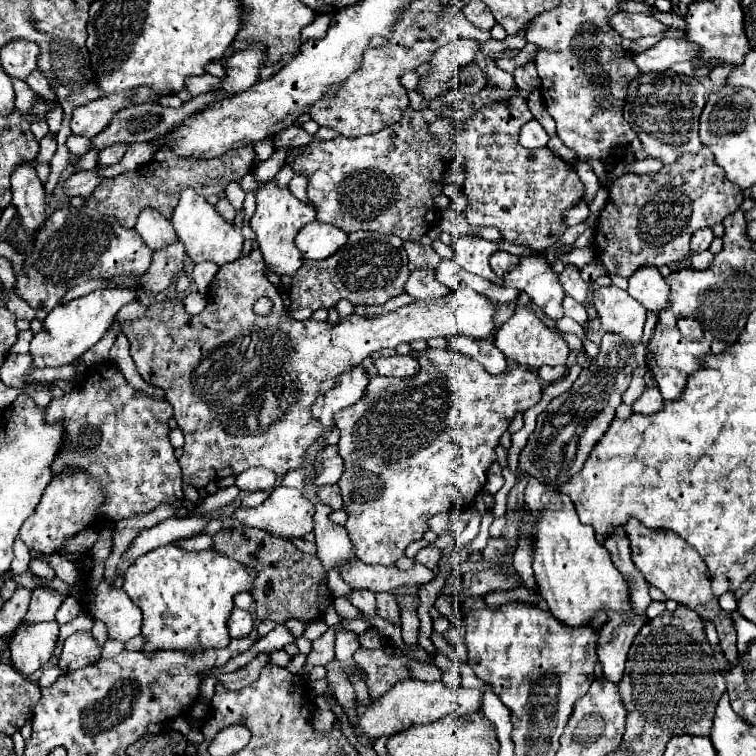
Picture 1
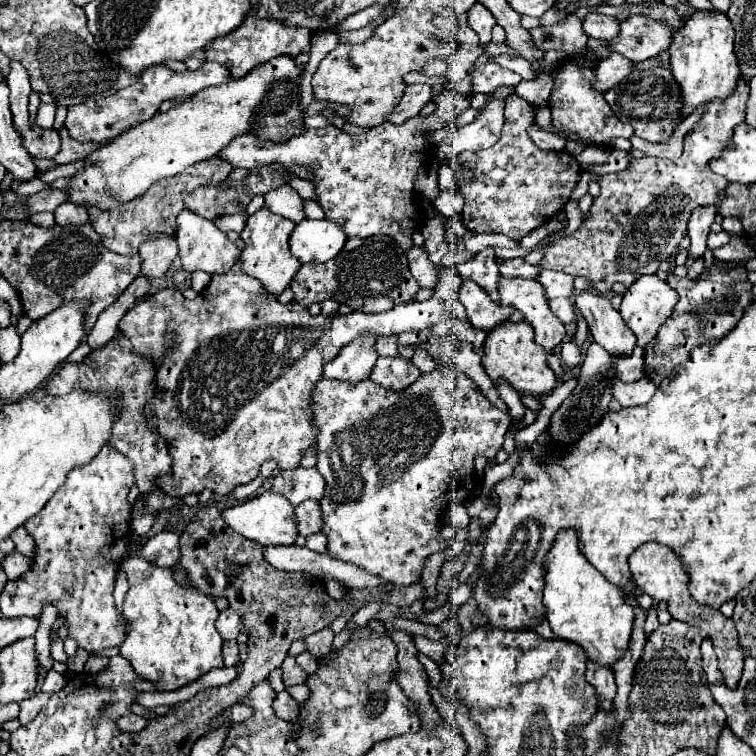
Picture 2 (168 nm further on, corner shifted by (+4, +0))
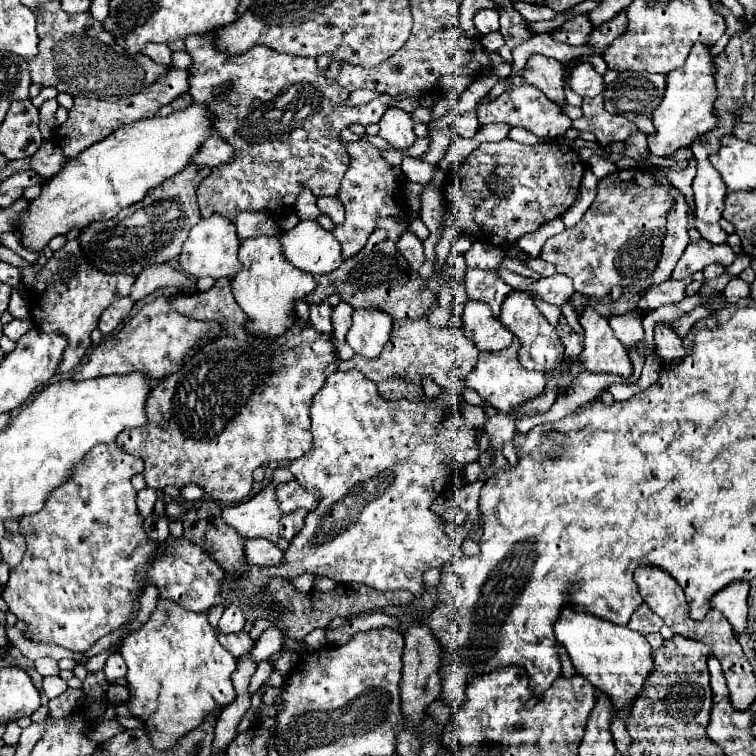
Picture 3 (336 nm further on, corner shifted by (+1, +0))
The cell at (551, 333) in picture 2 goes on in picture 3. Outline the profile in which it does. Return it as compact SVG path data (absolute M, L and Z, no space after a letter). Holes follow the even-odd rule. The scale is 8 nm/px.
M513 290L513 294L509 294L509 298L503 302L501 306L501 324L513 332L513 336L521 342L519 348L519 362L527 368L527 370L535 370L535 372L549 372L553 368L557 368L563 360L565 360L565 348L559 340L559 334L555 332L555 328L545 320L545 316L535 308L533 298L525 292L517 292Z

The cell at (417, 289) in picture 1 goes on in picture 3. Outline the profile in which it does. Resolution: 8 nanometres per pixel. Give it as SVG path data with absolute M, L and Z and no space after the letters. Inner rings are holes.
M403 232L397 240L397 248L401 250L401 254L405 256L405 260L409 262L409 266L417 272L425 260L425 254L423 254L423 242L413 234L413 232Z

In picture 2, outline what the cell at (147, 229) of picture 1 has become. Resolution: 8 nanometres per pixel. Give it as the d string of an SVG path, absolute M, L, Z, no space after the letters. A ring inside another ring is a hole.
M150 234L146 242L140 244L142 274L148 278L160 278L172 266L172 260L178 256L178 242L174 236Z

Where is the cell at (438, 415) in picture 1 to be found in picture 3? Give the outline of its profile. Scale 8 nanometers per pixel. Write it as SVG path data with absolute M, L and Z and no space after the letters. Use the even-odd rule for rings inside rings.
M349 370L349 372L333 372L325 384L321 386L321 390L313 396L313 404L311 404L311 434L313 434L313 448L309 454L305 454L303 458L291 462L291 472L295 476L295 480L305 488L309 490L315 498L319 498L319 504L313 512L307 514L305 518L305 528L289 542L289 548L283 552L283 560L281 564L277 566L271 566L271 568L265 568L265 566L245 566L243 574L239 576L239 582L235 586L235 596L237 596L237 602L245 602L247 598L251 598L253 594L257 594L259 590L263 590L269 580L273 578L283 578L283 580L293 580L305 572L309 574L315 574L315 576L327 576L339 584L345 584L345 582L359 582L359 584L367 584L375 590L409 590L413 592L415 597L420 597L423 594L423 572L429 570L429 568L439 568L443 566L445 562L449 562L455 552L461 552L461 548L457 548L443 532L443 522L437 514L433 514L429 510L431 502L443 494L447 488L451 488L451 480L447 476L453 476L457 470L463 470L467 464L475 462L477 458L477 428L473 426L471 418L473 418L473 406L469 404L463 404L459 406L461 412L457 416L457 405L449 410L445 408L435 408L429 400L423 400L423 402L409 402L409 400L381 400L379 394L377 394L377 386L375 382L369 382L363 374L359 374L357 370Z

